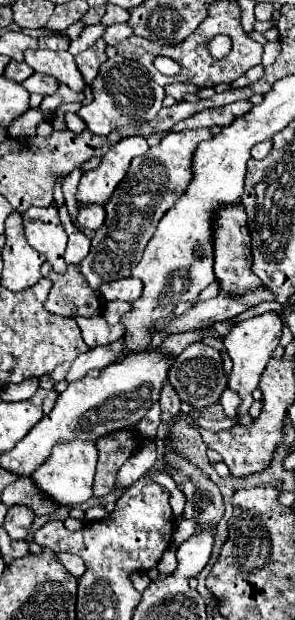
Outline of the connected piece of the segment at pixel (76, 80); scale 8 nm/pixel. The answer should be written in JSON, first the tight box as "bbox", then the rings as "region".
{"bbox":[25,50,85,92],"region":[[[25,50],[25,62],[35,70],[43,74],[55,76],[61,84],[67,84],[69,88],[77,92],[85,92],[85,80],[81,72],[77,70],[75,58],[69,52],[53,52],[53,50]]]}

